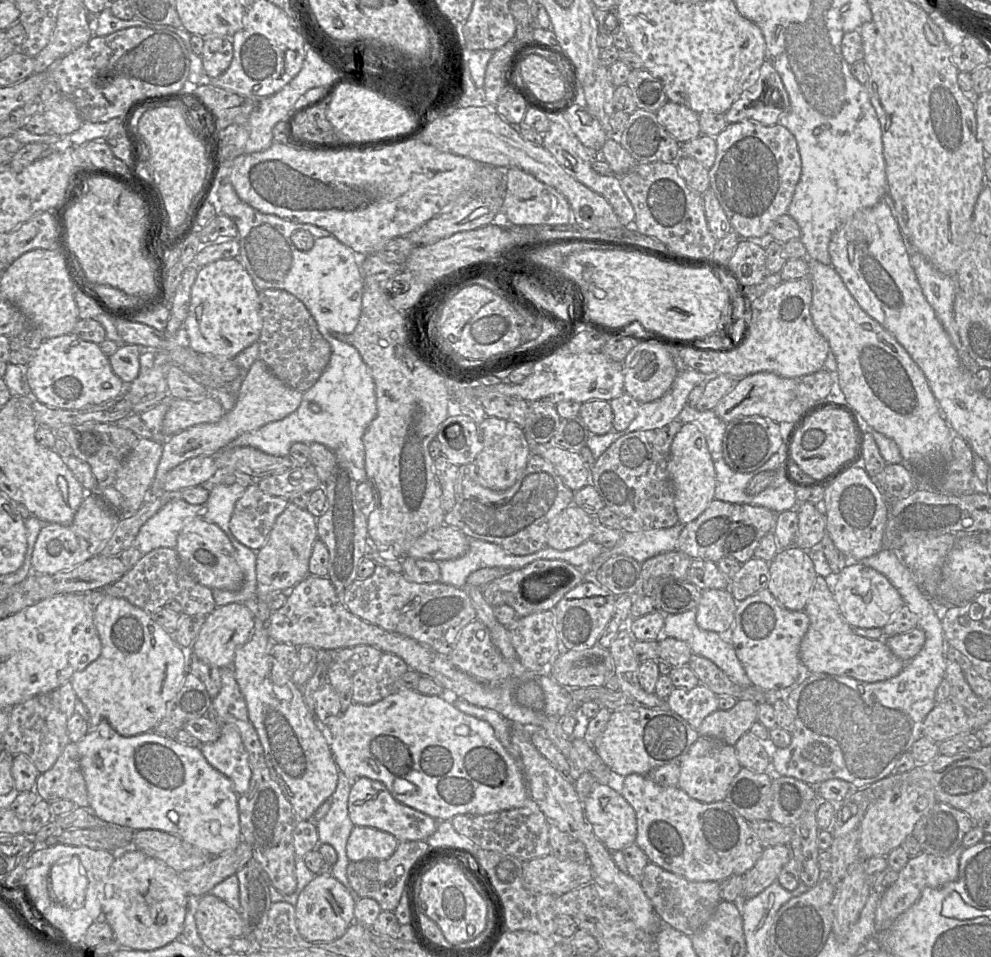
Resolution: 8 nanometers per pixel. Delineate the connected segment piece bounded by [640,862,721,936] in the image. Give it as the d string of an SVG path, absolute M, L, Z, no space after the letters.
M652 862L645 866L640 883L661 922L688 936L692 936L710 919L721 901L719 882L690 881Z

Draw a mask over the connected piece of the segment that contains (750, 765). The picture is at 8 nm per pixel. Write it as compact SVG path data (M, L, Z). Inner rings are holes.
M748 731L734 747L742 767L758 773L770 772L772 750L775 748L769 739L760 739Z

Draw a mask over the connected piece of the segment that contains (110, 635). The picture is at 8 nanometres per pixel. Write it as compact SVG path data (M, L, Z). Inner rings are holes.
M105 595L95 608L94 623L102 644L101 654L97 660L88 665L84 670L75 672L70 679L70 683L77 698L86 706L89 712L90 730L96 730L100 722L102 720L106 720L110 727L117 734L123 737L132 737L154 731L155 727L166 715L167 704L172 699L174 699L174 697L181 688L186 674L189 672L189 658L187 650L180 647L175 642L173 637L163 627L161 627L152 619L151 614L149 612L132 605L129 601L127 601L124 598Z

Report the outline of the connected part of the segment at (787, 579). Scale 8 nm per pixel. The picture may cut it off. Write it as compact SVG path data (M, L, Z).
M796 546L780 549L769 563L767 589L790 611L805 609L813 590L817 573L810 552Z

